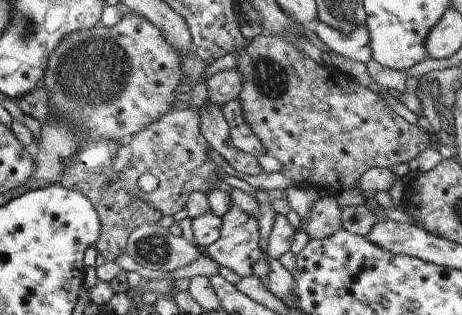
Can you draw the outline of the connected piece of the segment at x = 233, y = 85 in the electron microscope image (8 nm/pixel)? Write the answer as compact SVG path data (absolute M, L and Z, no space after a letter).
M235 68L222 70L205 81L206 100L210 104L216 104L216 108L222 108L226 102L237 99L241 92L241 74Z

